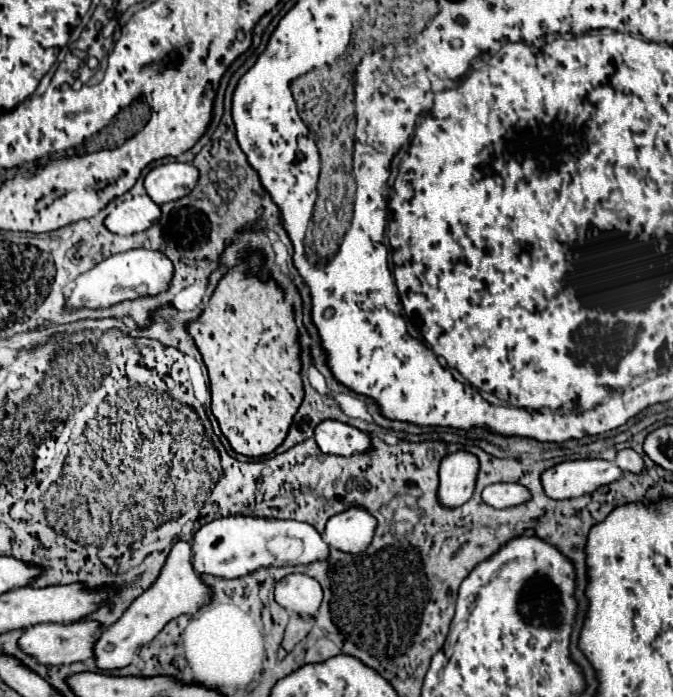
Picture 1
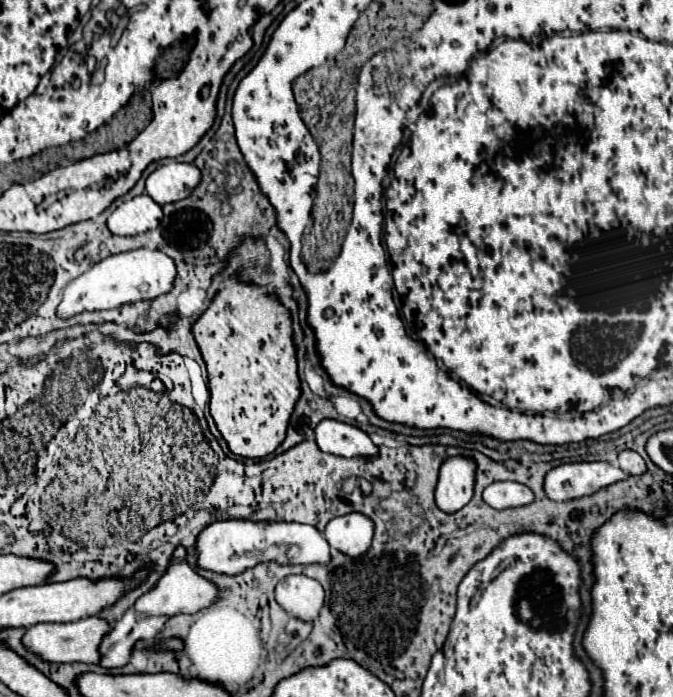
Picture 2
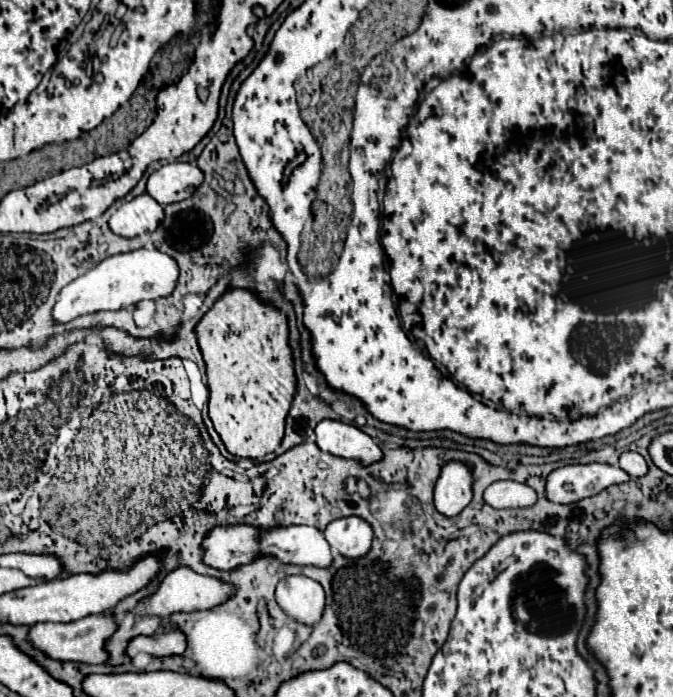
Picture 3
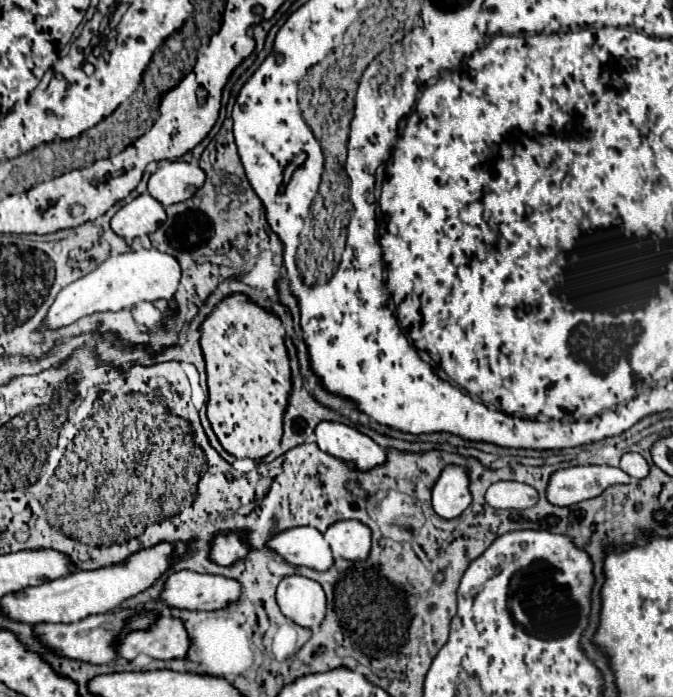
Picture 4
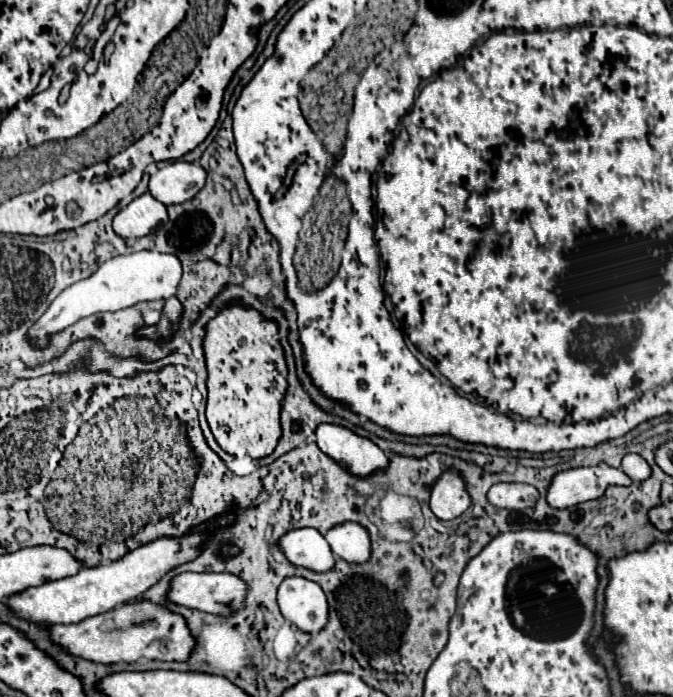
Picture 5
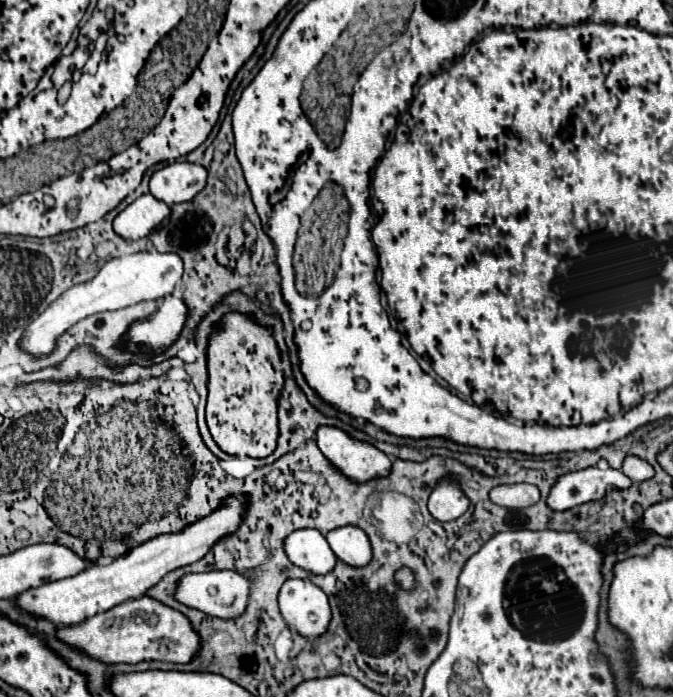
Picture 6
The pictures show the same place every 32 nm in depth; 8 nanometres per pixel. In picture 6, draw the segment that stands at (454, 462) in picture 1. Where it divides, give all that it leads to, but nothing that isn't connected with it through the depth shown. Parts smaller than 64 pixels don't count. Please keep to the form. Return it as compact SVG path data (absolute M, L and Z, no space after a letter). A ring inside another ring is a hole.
M442 480L428 500L428 510L438 522L452 522L468 510L468 498L456 482Z

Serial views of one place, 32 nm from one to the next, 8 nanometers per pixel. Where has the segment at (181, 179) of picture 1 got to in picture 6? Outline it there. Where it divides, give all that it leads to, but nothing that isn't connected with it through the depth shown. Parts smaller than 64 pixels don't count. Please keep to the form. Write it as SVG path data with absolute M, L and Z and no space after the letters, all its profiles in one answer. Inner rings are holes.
M174 162L154 172L150 178L150 192L166 204L192 200L206 186L206 168L192 162Z

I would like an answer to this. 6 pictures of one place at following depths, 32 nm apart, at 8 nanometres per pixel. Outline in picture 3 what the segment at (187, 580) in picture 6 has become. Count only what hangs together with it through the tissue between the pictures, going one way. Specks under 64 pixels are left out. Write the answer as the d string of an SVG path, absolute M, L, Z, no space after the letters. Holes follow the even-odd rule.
M176 568L172 570L160 584L158 592L152 594L150 598L142 600L134 610L130 610L124 620L120 620L120 628L114 632L114 636L108 640L106 648L110 650L110 662L108 664L120 664L126 656L124 656L124 648L128 644L130 638L138 636L138 634L154 634L158 630L158 626L162 624L164 618L168 618L172 612L196 612L196 610L210 610L216 608L220 604L224 604L224 600L230 600L234 596L234 586L214 578L214 576L202 576L196 574L190 568Z

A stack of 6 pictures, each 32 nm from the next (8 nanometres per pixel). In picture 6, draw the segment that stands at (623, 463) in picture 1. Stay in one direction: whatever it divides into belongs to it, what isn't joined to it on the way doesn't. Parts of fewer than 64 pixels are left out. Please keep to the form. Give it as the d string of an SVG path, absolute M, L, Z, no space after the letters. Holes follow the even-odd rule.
M628 456L624 460L622 472L634 482L644 482L644 480L650 480L654 476L654 468L646 460L640 460L636 456Z

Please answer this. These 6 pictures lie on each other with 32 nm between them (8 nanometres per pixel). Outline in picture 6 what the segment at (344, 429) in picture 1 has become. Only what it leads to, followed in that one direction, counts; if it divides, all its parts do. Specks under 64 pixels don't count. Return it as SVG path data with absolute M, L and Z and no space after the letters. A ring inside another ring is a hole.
M322 426L316 432L316 444L326 460L356 484L364 484L376 476L388 476L388 468L392 468L392 460L386 454L370 444L348 438L338 428Z

